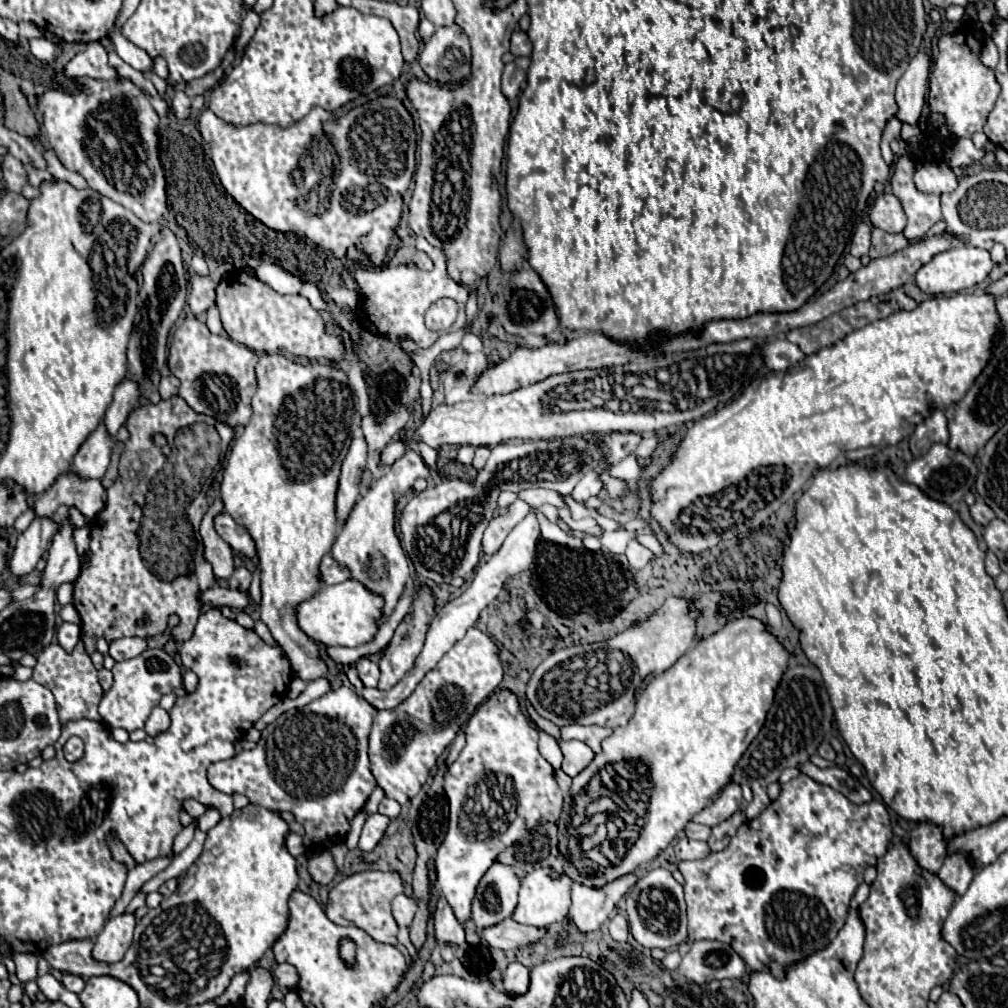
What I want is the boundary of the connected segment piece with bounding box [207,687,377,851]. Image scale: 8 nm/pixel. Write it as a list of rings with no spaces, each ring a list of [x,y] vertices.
[[[339,687],[305,707],[285,711],[261,731],[261,739],[251,751],[243,751],[233,759],[209,765],[207,779],[211,787],[221,793],[241,793],[253,805],[261,805],[269,811],[291,811],[295,815],[295,821],[305,829],[303,847],[307,851],[325,847],[325,841],[331,837],[345,841],[351,831],[353,817],[365,807],[365,801],[375,787],[375,777],[371,775],[367,757],[367,739],[375,713],[377,711],[369,703],[363,703],[363,699],[355,691],[351,691],[349,687]]]

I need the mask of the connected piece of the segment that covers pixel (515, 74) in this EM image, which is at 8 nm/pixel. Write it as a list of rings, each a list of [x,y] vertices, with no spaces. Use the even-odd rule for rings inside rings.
[[[517,57],[515,61],[505,65],[503,71],[503,93],[515,101],[517,95],[521,93],[521,83],[527,79],[527,69],[531,65],[529,57]]]

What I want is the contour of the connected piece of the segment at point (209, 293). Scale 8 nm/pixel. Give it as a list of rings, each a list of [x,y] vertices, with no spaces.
[[[191,275],[191,295],[189,295],[189,309],[195,315],[205,313],[211,305],[215,305],[215,289],[217,285],[211,281],[211,277],[203,275]]]

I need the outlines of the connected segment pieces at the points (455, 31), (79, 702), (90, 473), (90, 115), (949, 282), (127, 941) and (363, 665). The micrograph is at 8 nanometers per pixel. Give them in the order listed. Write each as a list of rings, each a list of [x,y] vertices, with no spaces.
[[[457,25],[439,27],[419,53],[419,65],[439,83],[463,81],[471,67],[467,35]]]
[[[79,641],[79,647],[71,655],[67,655],[59,645],[49,645],[43,649],[43,653],[37,657],[37,665],[33,669],[33,679],[47,687],[57,703],[59,719],[61,723],[77,721],[77,719],[93,719],[99,721],[97,705],[103,697],[103,689],[97,681],[97,669],[93,667],[89,655],[83,655],[83,643]]]
[[[103,423],[87,437],[77,451],[71,471],[81,479],[103,479],[111,455],[111,439],[103,431]]]
[[[81,77],[81,83],[83,89],[79,95],[69,95],[63,91],[43,93],[39,101],[39,107],[43,111],[43,137],[55,149],[61,163],[69,171],[83,175],[91,189],[133,211],[145,223],[159,221],[159,217],[167,211],[167,193],[163,167],[157,155],[159,135],[155,135],[155,127],[159,127],[159,117],[155,109],[145,99],[141,89],[127,79],[119,77],[115,81],[95,81]]]
[[[959,245],[959,247],[953,247],[951,251],[935,255],[935,259],[931,259],[931,263],[923,265],[915,275],[915,283],[919,285],[919,289],[923,293],[931,293],[931,295],[951,293],[951,291],[969,289],[977,283],[983,283],[987,279],[987,275],[991,273],[991,269],[993,269],[993,261],[991,261],[989,251]]]
[[[119,915],[105,923],[103,931],[95,939],[93,947],[93,959],[103,963],[117,963],[123,959],[127,947],[131,945],[135,929],[135,917],[133,915]]]
[[[363,657],[363,659],[357,661],[357,673],[359,673],[359,679],[363,681],[365,687],[377,687],[377,681],[379,681],[377,663],[373,663],[371,659]]]

